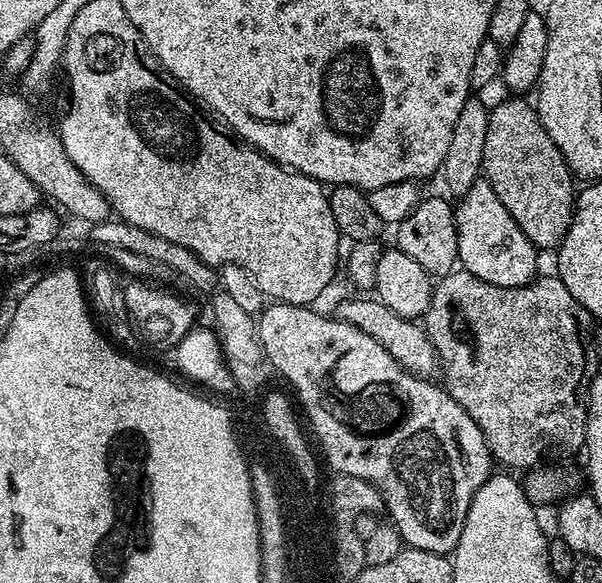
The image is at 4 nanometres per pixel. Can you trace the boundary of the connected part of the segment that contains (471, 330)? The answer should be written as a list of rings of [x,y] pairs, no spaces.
[[[453,270],[446,276],[441,276],[435,281],[432,289],[432,301],[427,312],[422,317],[422,327],[428,333],[430,342],[436,351],[436,359],[439,367],[444,372],[443,383],[446,390],[470,414],[482,432],[488,443],[488,449],[492,452],[493,461],[497,465],[505,464],[505,469],[524,468],[531,470],[539,468],[545,462],[560,462],[563,456],[572,456],[576,451],[584,448],[584,435],[586,434],[586,404],[582,399],[582,385],[584,380],[584,344],[580,341],[580,324],[576,321],[578,305],[576,299],[566,290],[566,286],[560,281],[559,275],[537,275],[532,283],[525,284],[522,288],[503,288],[502,286],[490,286],[490,282],[482,282],[482,278],[474,278],[474,274],[463,270]]]

